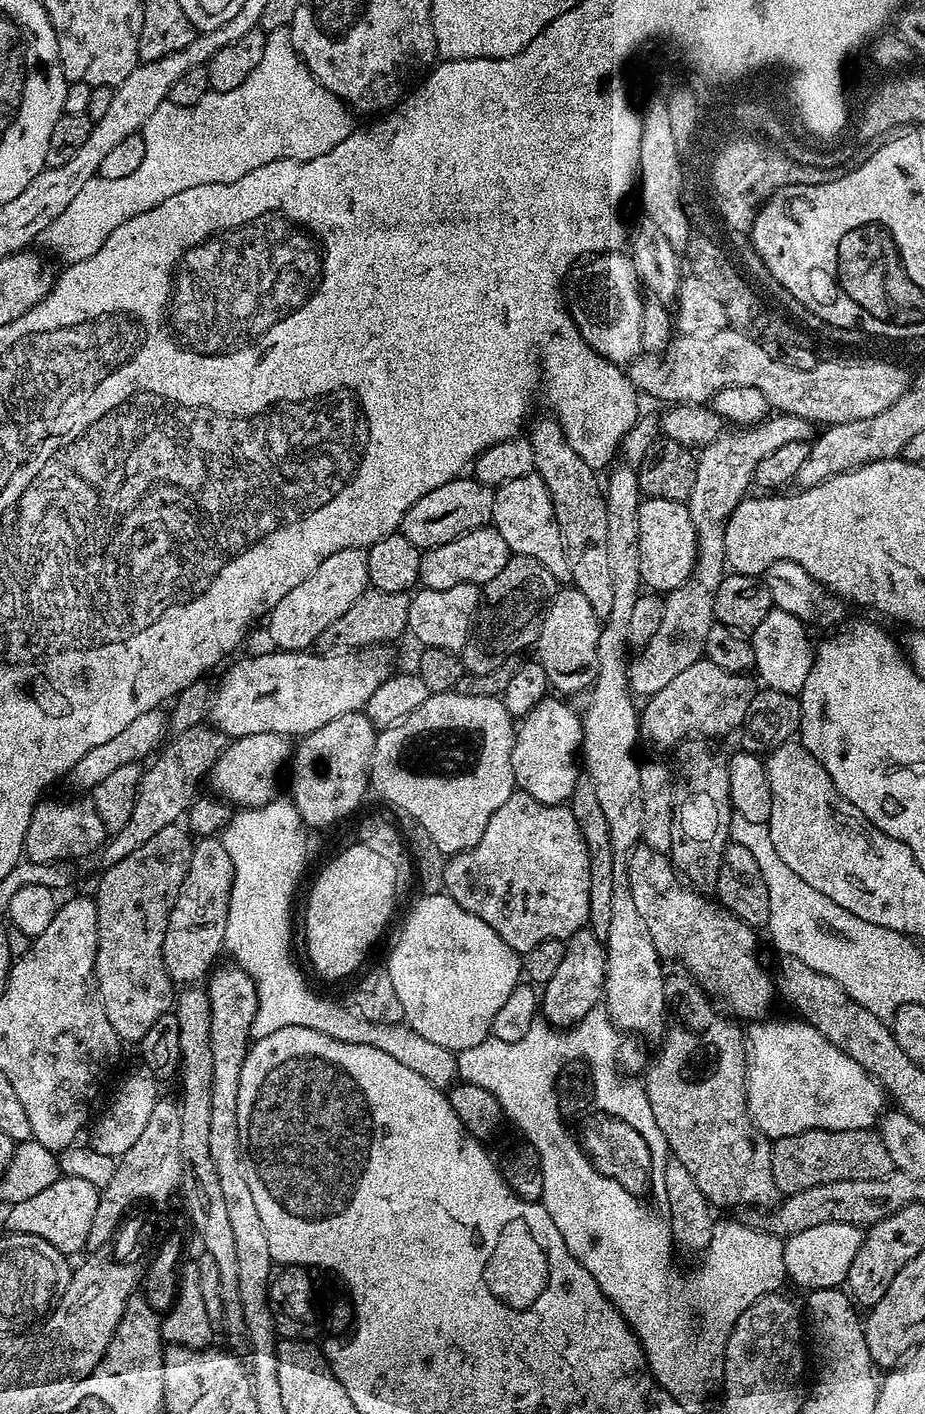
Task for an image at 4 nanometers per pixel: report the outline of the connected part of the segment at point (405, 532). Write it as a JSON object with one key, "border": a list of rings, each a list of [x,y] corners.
{"border":[[[474,478],[464,479],[451,480],[438,486],[438,490],[430,490],[430,494],[422,494],[422,498],[418,498],[418,502],[406,510],[398,529],[399,535],[423,550],[442,546],[442,542],[450,542],[470,530],[489,527],[494,514],[495,491]]]}

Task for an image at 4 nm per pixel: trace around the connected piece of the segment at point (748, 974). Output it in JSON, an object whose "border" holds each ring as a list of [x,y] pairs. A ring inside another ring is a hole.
{"border":[[[647,846],[633,848],[628,853],[628,877],[634,907],[642,913],[642,918],[650,930],[650,938],[654,942],[654,950],[661,961],[677,960],[684,967],[681,969],[709,996],[717,1001],[724,1000],[723,1007],[741,1021],[759,1022],[771,1013],[768,1011],[772,1008],[772,999],[775,1001],[778,993],[773,973],[769,969],[767,972],[760,961],[760,948],[756,945],[757,929],[742,922],[733,912],[725,910],[723,904],[715,899],[707,900],[703,891],[685,883],[673,868],[671,859],[663,852],[656,852]]]}

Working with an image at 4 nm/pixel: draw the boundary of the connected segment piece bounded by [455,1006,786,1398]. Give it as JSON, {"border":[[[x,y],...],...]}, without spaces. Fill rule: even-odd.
{"border":[[[597,1006],[586,1014],[573,1028],[557,1030],[543,1019],[537,1018],[524,1038],[518,1042],[502,1042],[489,1038],[478,1042],[478,1046],[470,1046],[466,1050],[455,1053],[459,1079],[466,1084],[480,1086],[488,1090],[490,1094],[496,1096],[500,1103],[503,1115],[508,1120],[512,1119],[520,1127],[520,1132],[527,1143],[538,1150],[542,1158],[542,1194],[539,1203],[543,1204],[544,1209],[554,1218],[554,1226],[558,1226],[558,1234],[562,1234],[562,1242],[570,1250],[586,1270],[598,1282],[602,1294],[613,1306],[622,1314],[624,1321],[632,1327],[632,1333],[639,1340],[641,1348],[644,1349],[644,1356],[648,1359],[648,1371],[652,1377],[660,1383],[664,1389],[672,1396],[685,1398],[684,1396],[700,1396],[712,1383],[719,1381],[724,1374],[724,1347],[730,1338],[733,1326],[736,1325],[738,1315],[737,1309],[731,1308],[728,1304],[743,1306],[753,1304],[758,1298],[773,1295],[780,1283],[785,1283],[786,1273],[784,1271],[784,1240],[778,1236],[771,1236],[770,1233],[761,1230],[759,1227],[751,1228],[748,1224],[720,1224],[717,1223],[712,1230],[712,1241],[708,1243],[707,1252],[703,1253],[702,1260],[704,1265],[700,1269],[696,1268],[693,1272],[679,1272],[676,1264],[671,1260],[674,1253],[674,1241],[672,1239],[671,1224],[664,1220],[664,1203],[666,1203],[666,1162],[670,1159],[668,1143],[658,1130],[658,1122],[654,1122],[654,1110],[650,1110],[648,1096],[644,1092],[643,1083],[634,1081],[632,1078],[620,1081],[622,1077],[621,1069],[618,1067],[620,1058],[621,1033],[608,1017],[608,1010],[603,1006]],[[696,1285],[696,1296],[692,1296],[691,1288]]]}

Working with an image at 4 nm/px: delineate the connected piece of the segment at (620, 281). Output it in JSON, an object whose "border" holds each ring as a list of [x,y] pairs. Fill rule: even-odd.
{"border":[[[620,250],[585,259],[579,266],[573,267],[566,284],[566,307],[582,338],[599,356],[605,356],[621,366],[641,355],[645,299],[640,275],[636,272],[631,255]]]}

